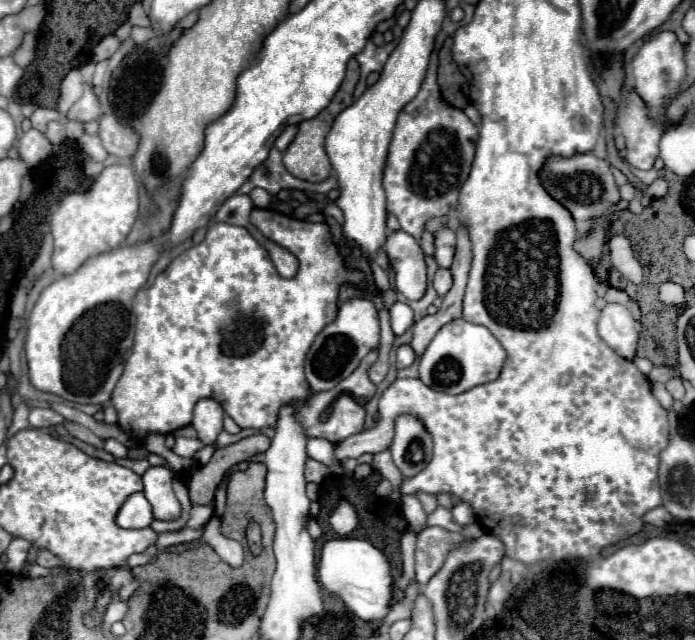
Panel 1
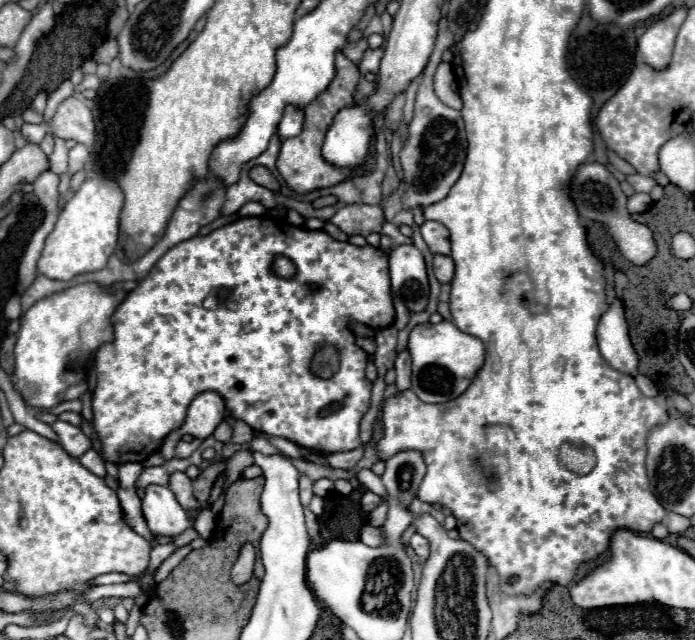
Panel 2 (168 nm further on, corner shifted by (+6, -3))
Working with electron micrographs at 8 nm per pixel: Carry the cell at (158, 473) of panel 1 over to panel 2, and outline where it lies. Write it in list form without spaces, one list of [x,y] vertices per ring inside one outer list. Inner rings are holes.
[[[150,485],[142,497],[142,511],[154,535],[176,537],[192,525],[186,511],[178,505],[174,493],[168,487]]]

